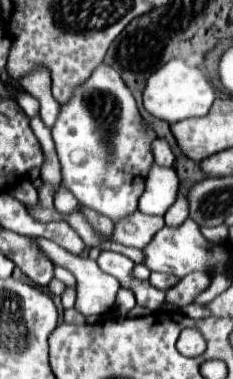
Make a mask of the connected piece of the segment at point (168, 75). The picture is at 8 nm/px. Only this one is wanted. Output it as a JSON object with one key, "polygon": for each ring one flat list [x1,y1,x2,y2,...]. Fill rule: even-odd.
{"polygon":[[171,60,163,68,153,72,143,90,145,110,151,116,165,120,169,124,187,120,187,118,195,118,195,116,205,116,205,112,209,112,213,100,215,100,215,88,211,86,211,82,203,74,203,70,195,68,195,66,187,66,183,60]]}

